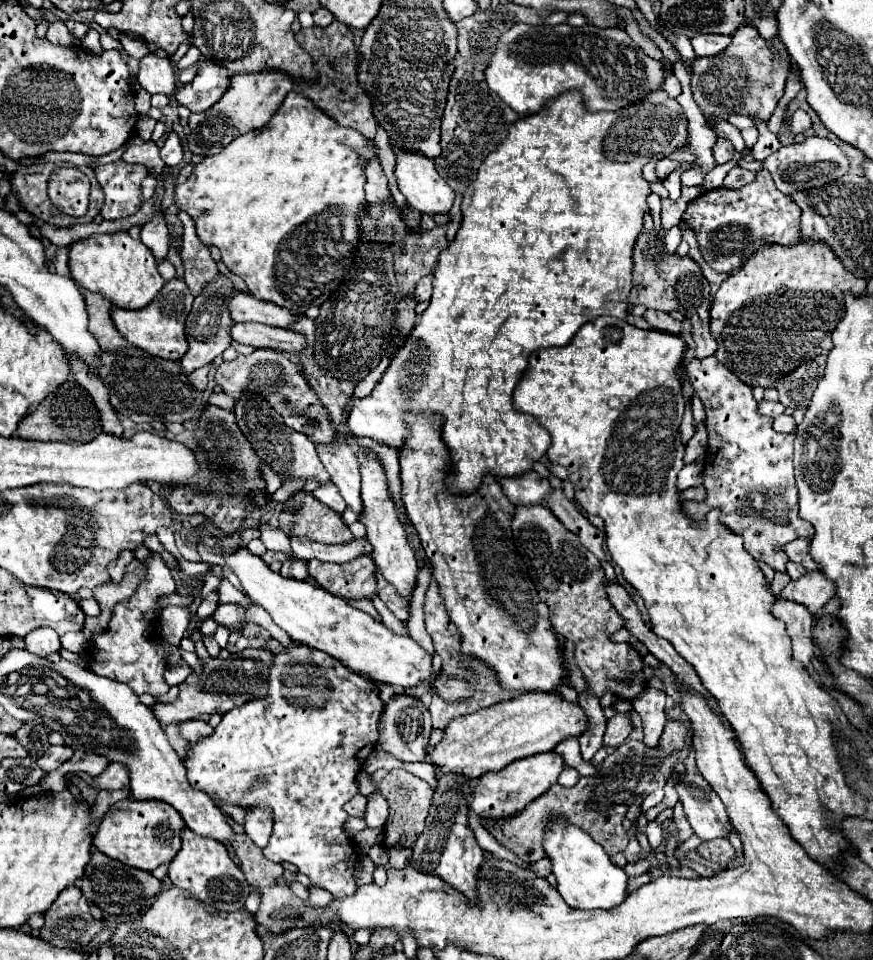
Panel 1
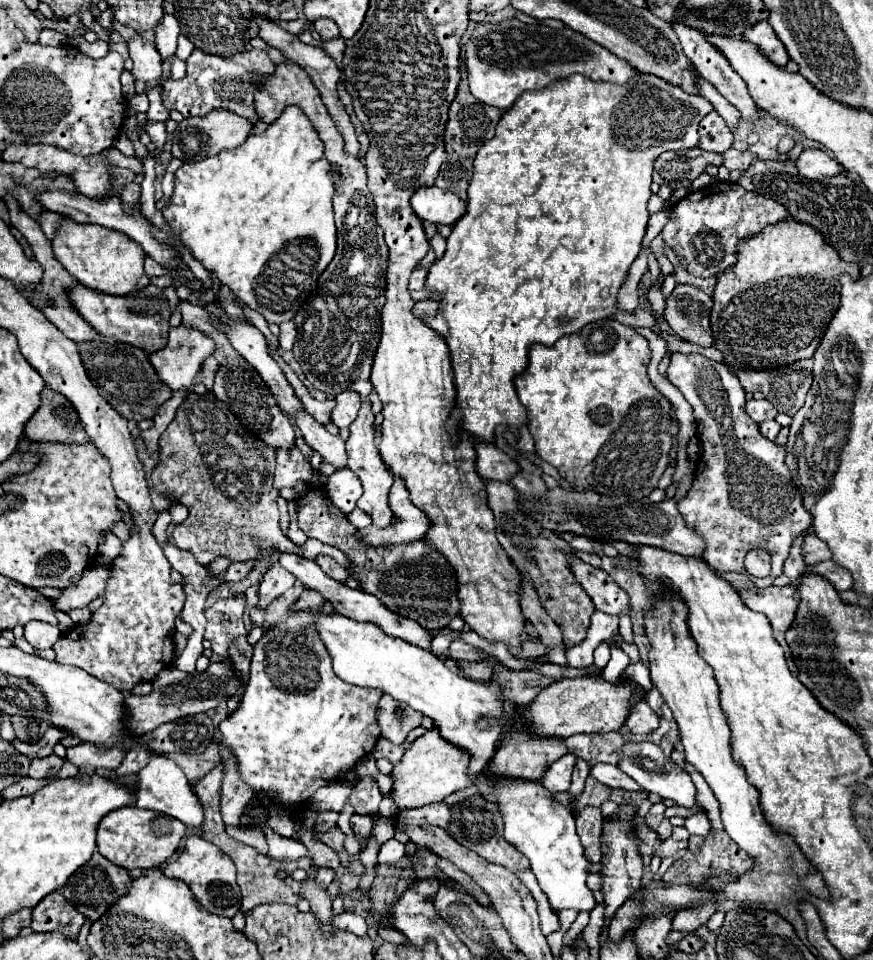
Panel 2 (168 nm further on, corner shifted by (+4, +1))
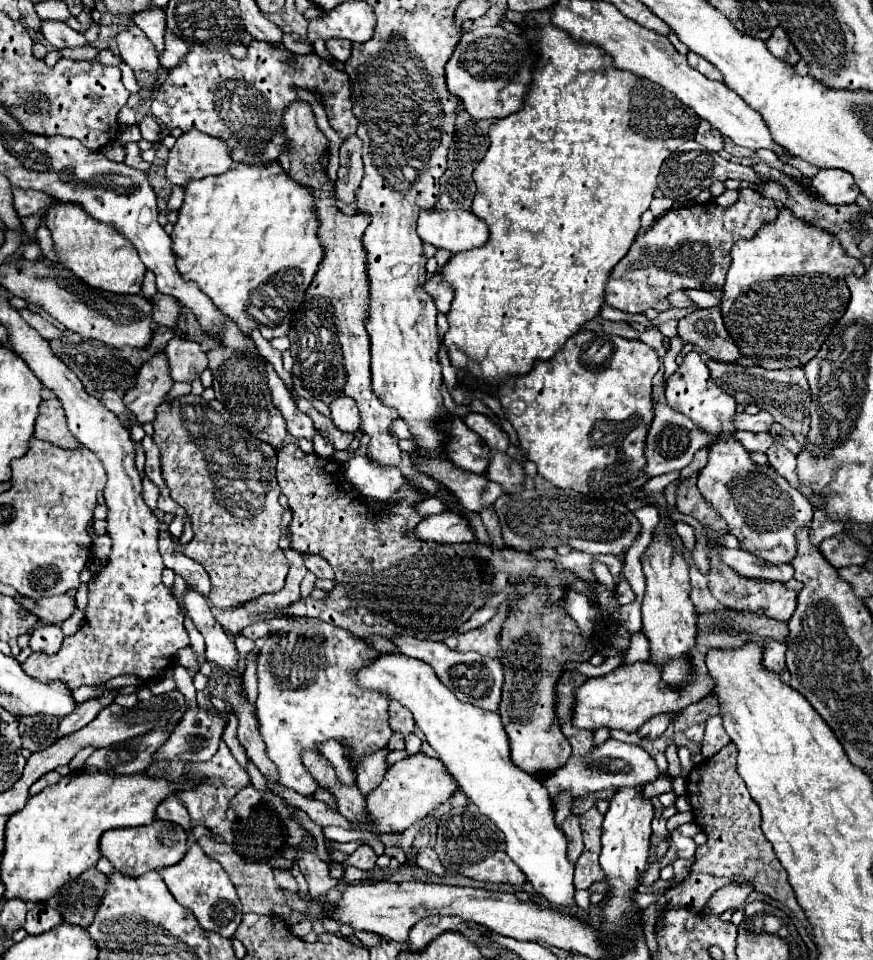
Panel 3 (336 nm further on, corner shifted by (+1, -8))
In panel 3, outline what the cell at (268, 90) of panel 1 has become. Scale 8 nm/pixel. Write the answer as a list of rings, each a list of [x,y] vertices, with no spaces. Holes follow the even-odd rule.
[[[188,131],[180,135],[170,149],[166,177],[172,185],[184,187],[188,179],[220,175],[232,167],[232,153],[224,139],[210,137],[202,131]]]

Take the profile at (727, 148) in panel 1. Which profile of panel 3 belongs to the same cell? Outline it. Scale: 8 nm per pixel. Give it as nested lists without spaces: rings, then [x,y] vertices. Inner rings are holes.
[[[700,121],[698,131],[696,131],[696,143],[702,145],[704,149],[712,151],[712,153],[722,151],[724,145],[726,145],[722,133],[718,133],[718,129],[714,129],[708,121]]]

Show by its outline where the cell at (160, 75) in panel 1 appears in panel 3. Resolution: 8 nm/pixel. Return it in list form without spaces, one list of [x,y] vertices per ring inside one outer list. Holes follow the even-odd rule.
[[[130,27],[122,33],[118,33],[116,41],[118,41],[122,61],[128,63],[132,67],[132,71],[156,73],[160,69],[154,45],[140,27]]]

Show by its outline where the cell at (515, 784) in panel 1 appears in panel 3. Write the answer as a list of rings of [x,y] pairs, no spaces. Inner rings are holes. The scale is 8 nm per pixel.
[[[538,587],[534,593],[522,597],[508,613],[508,619],[500,637],[500,661],[506,669],[500,715],[510,741],[510,757],[516,767],[532,777],[558,771],[572,755],[570,743],[560,731],[554,717],[554,685],[566,661],[588,661],[594,655],[594,645],[584,639],[566,613],[546,603],[546,587]]]

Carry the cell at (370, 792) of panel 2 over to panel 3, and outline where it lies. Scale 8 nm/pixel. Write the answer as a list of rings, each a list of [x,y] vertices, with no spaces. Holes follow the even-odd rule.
[[[380,749],[378,753],[372,753],[370,757],[366,757],[366,761],[362,761],[362,765],[356,767],[356,787],[360,789],[360,793],[366,797],[368,793],[372,793],[386,771],[386,755],[388,749]]]

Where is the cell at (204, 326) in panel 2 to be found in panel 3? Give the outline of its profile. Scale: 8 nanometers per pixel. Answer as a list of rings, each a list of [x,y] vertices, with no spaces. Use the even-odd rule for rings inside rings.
[[[158,293],[152,297],[152,303],[154,303],[154,321],[160,325],[178,329],[178,321],[180,321],[180,313],[182,313],[180,301],[176,301],[170,295]]]

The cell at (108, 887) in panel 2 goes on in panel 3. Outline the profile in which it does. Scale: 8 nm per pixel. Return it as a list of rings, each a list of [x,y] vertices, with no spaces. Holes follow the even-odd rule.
[[[88,869],[70,885],[64,885],[64,889],[46,903],[58,909],[64,921],[88,929],[106,893],[106,883],[108,875],[100,873],[98,869]]]

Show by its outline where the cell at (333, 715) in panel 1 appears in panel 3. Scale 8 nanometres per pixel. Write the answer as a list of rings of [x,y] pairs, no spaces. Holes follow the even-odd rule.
[[[298,617],[294,619],[288,629],[270,633],[260,655],[258,655],[258,699],[256,699],[256,719],[260,737],[266,743],[268,759],[278,769],[278,781],[304,797],[312,797],[318,789],[318,781],[310,775],[310,771],[302,763],[302,751],[318,751],[318,747],[328,741],[336,739],[348,749],[348,759],[360,763],[362,757],[378,751],[380,747],[388,745],[392,729],[388,727],[388,703],[386,697],[378,697],[378,693],[366,693],[350,681],[350,673],[354,669],[366,665],[370,657],[376,657],[370,645],[366,645],[360,637],[318,621],[314,617]]]

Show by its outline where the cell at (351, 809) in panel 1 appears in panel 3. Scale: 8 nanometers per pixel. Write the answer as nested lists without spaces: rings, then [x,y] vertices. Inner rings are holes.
[[[360,845],[360,847],[348,857],[346,865],[354,865],[354,867],[366,871],[366,869],[372,869],[372,867],[376,865],[376,859],[378,859],[378,855],[374,853],[374,849],[372,849],[370,845]]]

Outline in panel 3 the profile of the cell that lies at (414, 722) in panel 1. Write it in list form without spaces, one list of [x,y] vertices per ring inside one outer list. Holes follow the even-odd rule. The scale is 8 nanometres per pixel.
[[[392,701],[388,713],[390,713],[388,723],[390,723],[390,729],[392,729],[392,731],[402,733],[404,737],[408,737],[408,735],[414,733],[414,727],[416,727],[416,725],[414,725],[414,719],[410,717],[410,711],[408,711],[406,707],[398,705],[398,701]]]

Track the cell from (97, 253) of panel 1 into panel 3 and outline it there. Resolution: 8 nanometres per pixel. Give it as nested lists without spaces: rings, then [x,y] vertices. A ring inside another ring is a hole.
[[[76,203],[54,205],[54,209],[50,209],[50,213],[46,213],[44,217],[44,225],[52,231],[58,263],[70,269],[86,285],[118,295],[136,295],[142,291],[146,265],[142,265],[134,245],[126,237],[122,237],[122,233],[118,233],[112,225],[94,221]]]

